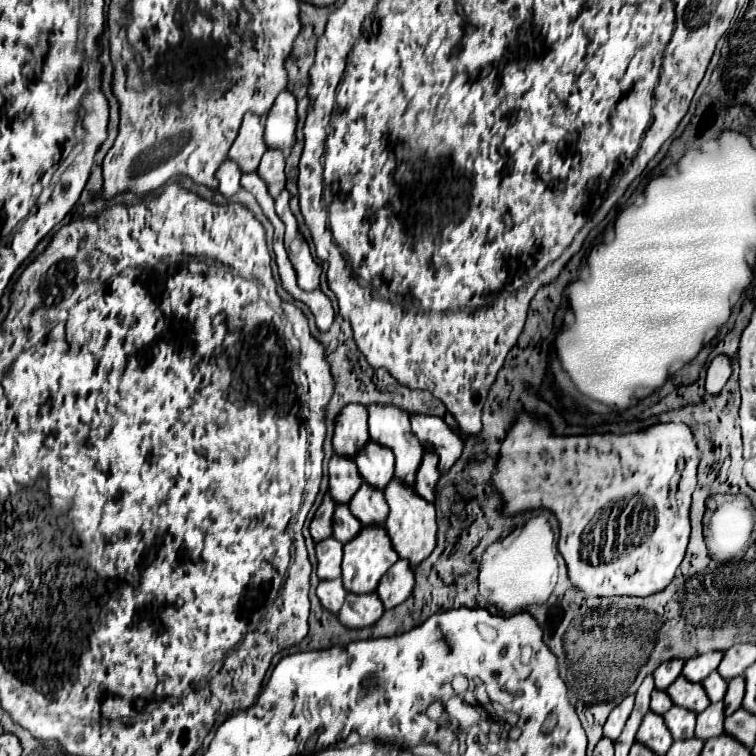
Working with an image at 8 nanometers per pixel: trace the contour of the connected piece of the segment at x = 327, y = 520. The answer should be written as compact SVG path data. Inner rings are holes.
M327 493L311 521L311 537L315 543L325 541L333 535L333 511L335 511L335 503L331 503L331 495Z

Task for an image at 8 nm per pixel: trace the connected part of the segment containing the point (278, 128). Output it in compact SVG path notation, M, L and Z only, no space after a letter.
M281 91L273 107L265 117L265 143L267 147L279 147L289 151L295 143L295 125L297 125L297 105L295 97L289 91Z

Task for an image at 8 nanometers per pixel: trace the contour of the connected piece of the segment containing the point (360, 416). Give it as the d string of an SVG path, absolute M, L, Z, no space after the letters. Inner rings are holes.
M355 403L347 405L335 421L335 435L333 435L335 455L355 459L355 455L367 445L367 439L369 439L367 409Z

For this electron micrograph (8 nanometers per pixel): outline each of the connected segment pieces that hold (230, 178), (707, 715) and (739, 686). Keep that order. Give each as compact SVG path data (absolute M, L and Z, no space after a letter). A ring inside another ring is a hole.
M225 159L225 161L219 165L215 177L217 177L217 181L219 181L219 187L217 187L219 193L223 193L227 199L233 197L233 195L241 189L241 187L239 187L241 169L239 169L239 165L237 165L235 161L231 161L231 159Z
M713 703L709 705L703 713L697 715L697 725L695 725L695 737L701 741L707 741L711 737L717 737L723 733L723 703Z
M735 677L729 681L727 685L727 693L725 693L725 715L733 715L743 701L743 691L745 691L745 679L743 677Z

